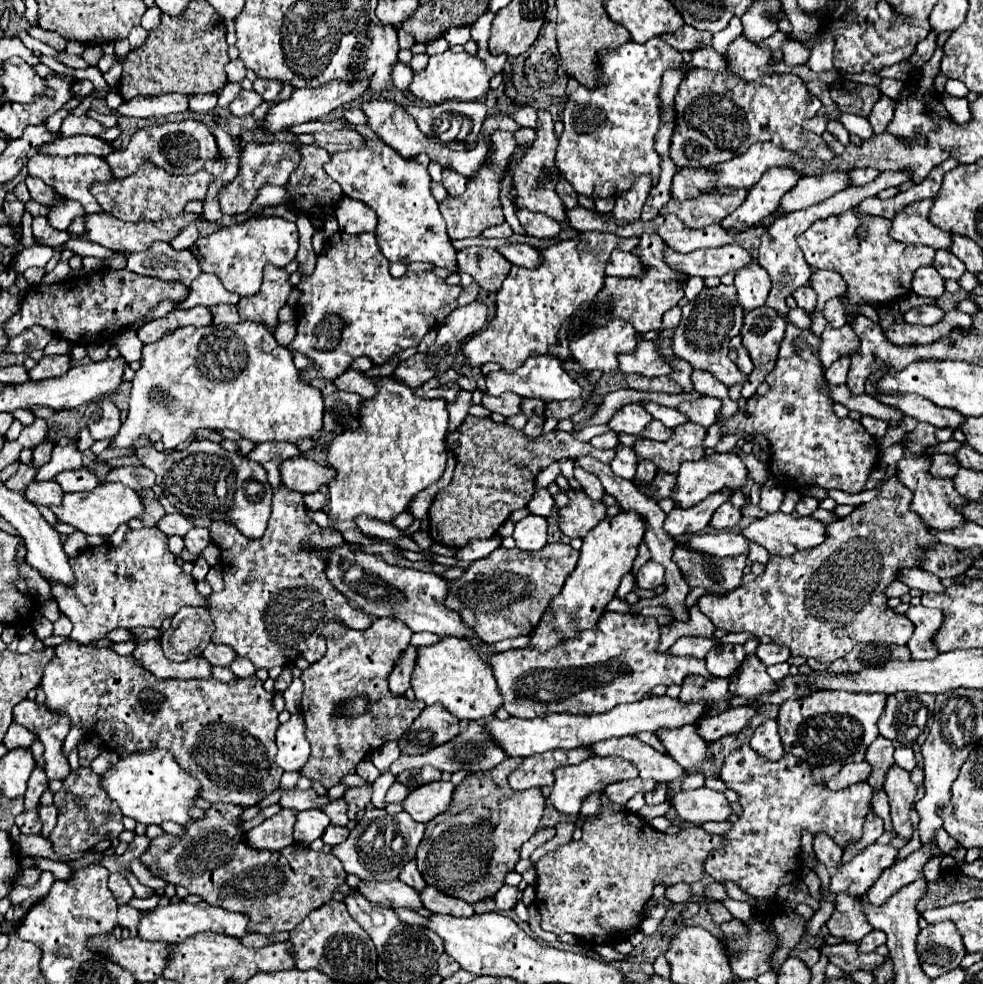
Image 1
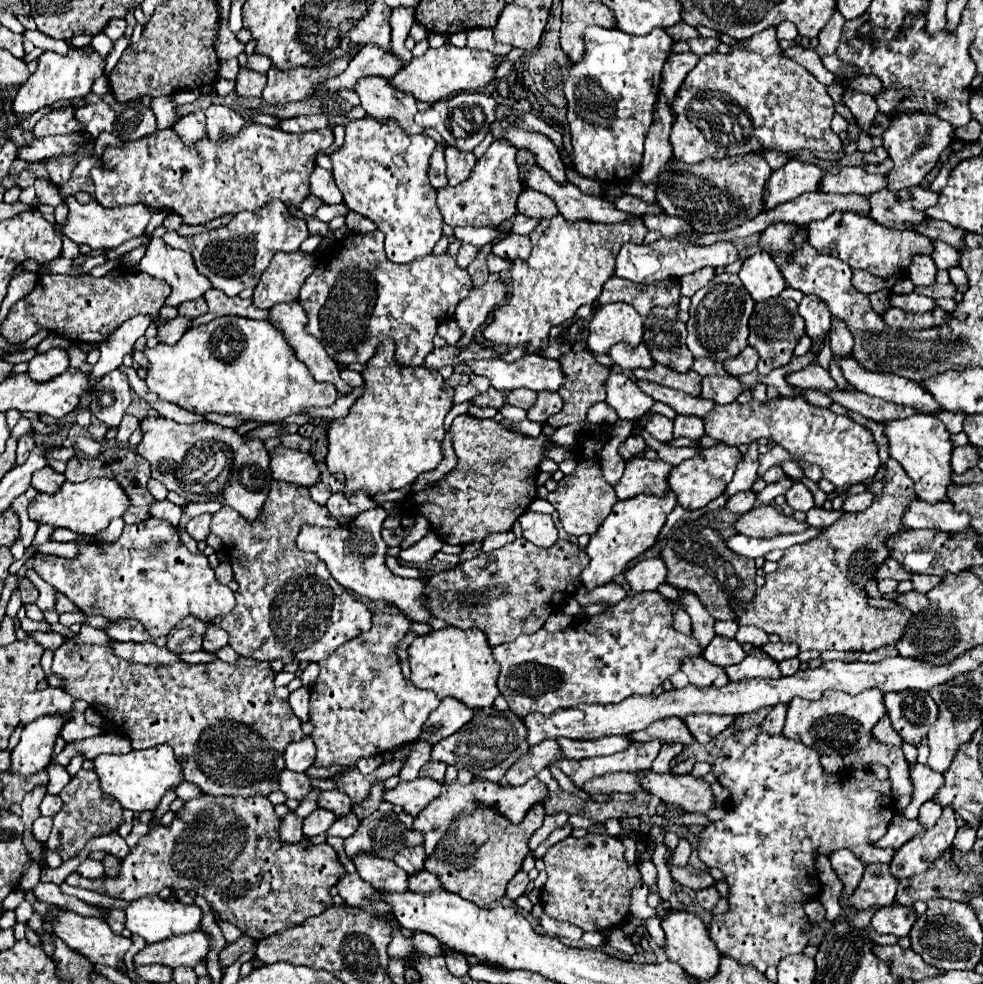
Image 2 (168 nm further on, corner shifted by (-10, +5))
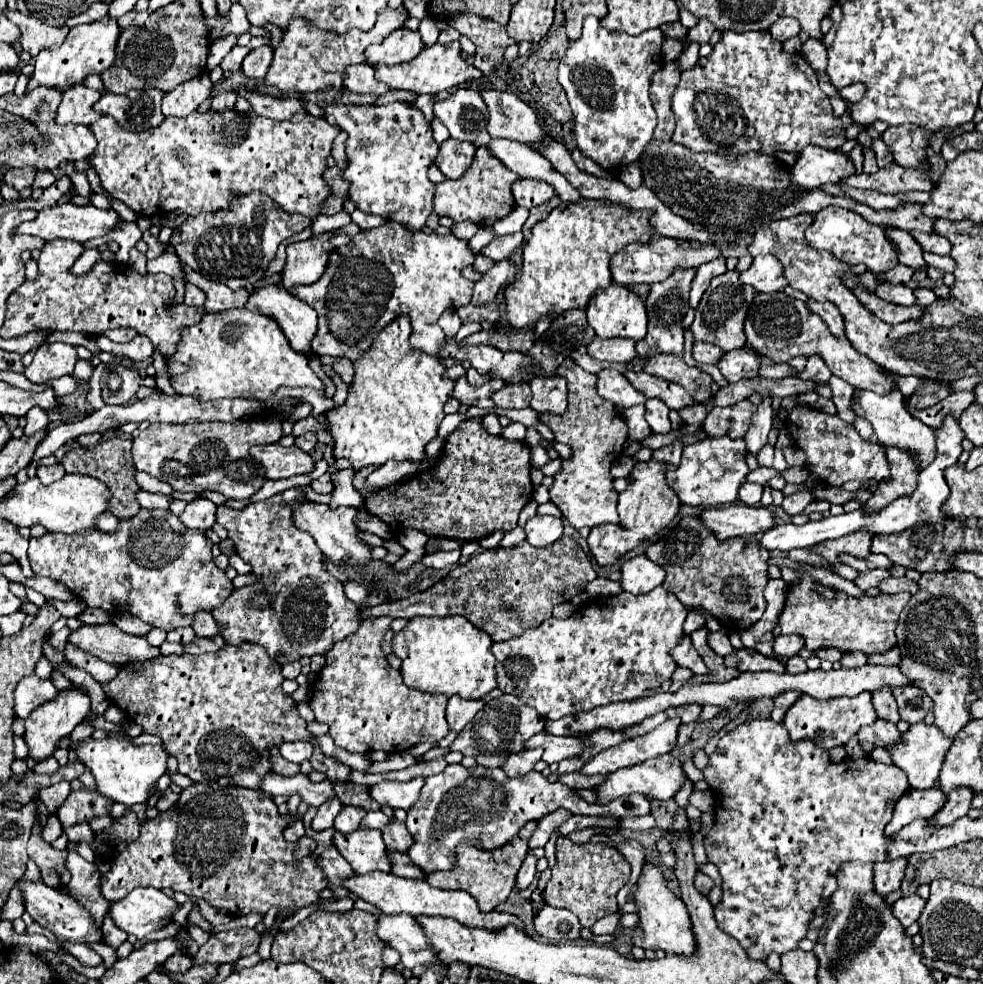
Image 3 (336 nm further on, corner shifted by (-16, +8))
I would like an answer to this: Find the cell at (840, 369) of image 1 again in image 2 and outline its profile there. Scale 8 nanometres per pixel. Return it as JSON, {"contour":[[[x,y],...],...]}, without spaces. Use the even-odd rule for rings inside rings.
{"contour":[[[832,316],[832,332],[830,332],[830,348],[834,352],[834,356],[848,356],[852,352],[852,336],[846,328],[846,324],[842,324],[842,320]]]}

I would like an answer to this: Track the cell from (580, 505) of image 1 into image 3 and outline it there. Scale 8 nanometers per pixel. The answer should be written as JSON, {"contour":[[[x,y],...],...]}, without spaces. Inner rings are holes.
{"contour":[[[570,357],[562,361],[556,373],[568,381],[568,409],[564,415],[544,413],[540,419],[552,429],[556,441],[568,443],[572,447],[574,457],[570,461],[564,461],[562,469],[554,475],[550,501],[562,511],[562,517],[568,519],[574,529],[596,527],[600,523],[616,523],[618,493],[612,487],[614,477],[610,475],[610,467],[612,461],[624,451],[624,443],[628,441],[628,427],[622,415],[618,415],[612,401],[598,395],[596,375],[586,373]]]}

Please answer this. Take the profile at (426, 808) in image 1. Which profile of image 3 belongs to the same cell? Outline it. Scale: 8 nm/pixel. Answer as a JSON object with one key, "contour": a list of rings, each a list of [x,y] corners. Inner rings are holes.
{"contour":[[[424,777],[410,779],[406,783],[400,781],[384,781],[370,787],[370,795],[380,805],[390,805],[392,809],[412,809],[420,799],[420,791],[424,787]]]}

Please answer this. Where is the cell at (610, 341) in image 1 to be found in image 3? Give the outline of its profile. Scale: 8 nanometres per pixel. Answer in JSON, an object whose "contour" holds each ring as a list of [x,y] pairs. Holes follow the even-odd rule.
{"contour":[[[612,285],[604,293],[598,293],[588,303],[586,315],[600,339],[630,337],[640,341],[646,335],[644,301],[622,285]]]}

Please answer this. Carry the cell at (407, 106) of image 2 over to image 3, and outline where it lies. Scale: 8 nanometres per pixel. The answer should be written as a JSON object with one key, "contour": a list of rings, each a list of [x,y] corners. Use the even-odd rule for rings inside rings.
{"contour":[[[366,63],[352,65],[352,69],[346,69],[344,87],[352,93],[372,93],[372,95],[384,95],[392,91],[388,85],[384,85],[374,77],[374,67]]]}

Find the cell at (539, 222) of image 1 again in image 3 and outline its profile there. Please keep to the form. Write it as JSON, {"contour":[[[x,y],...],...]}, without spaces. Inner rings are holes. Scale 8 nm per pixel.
{"contour":[[[520,179],[516,185],[512,185],[512,193],[516,199],[516,205],[522,205],[526,209],[532,209],[536,205],[548,203],[556,193],[554,189],[544,183],[544,181],[530,181],[530,179]]]}

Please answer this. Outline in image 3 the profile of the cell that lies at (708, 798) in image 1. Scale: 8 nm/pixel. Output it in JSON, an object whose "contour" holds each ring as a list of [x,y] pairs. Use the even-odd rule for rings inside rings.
{"contour":[[[666,753],[666,755],[660,755],[660,757],[654,757],[654,759],[648,759],[636,767],[624,767],[616,773],[610,773],[606,775],[606,781],[604,785],[596,791],[598,793],[598,803],[608,803],[616,797],[622,797],[622,795],[630,795],[630,793],[642,793],[642,795],[648,795],[648,797],[654,797],[654,799],[672,799],[686,783],[686,773],[682,769],[682,763],[672,755],[672,753]]]}

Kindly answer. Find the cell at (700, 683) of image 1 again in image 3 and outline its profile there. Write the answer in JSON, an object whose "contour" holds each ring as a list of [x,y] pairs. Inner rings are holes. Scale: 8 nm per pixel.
{"contour":[[[684,635],[684,641],[672,651],[672,657],[674,661],[678,663],[678,667],[686,667],[690,669],[694,675],[706,675],[710,669],[704,665],[702,657],[696,653],[692,641],[688,635]]]}

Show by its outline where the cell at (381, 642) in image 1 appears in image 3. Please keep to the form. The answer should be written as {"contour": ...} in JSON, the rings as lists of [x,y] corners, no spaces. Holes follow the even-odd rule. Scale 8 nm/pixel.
{"contour":[[[370,617],[370,619],[366,619],[366,621],[360,625],[360,629],[358,629],[352,637],[346,637],[344,641],[338,641],[338,643],[334,645],[334,649],[328,651],[328,655],[326,655],[326,665],[324,665],[324,669],[320,671],[320,675],[318,675],[318,677],[314,679],[314,683],[312,683],[310,705],[312,705],[314,713],[316,713],[316,719],[322,721],[322,723],[328,723],[328,725],[330,725],[330,731],[328,731],[328,733],[330,733],[330,737],[334,739],[334,743],[336,743],[338,747],[350,751],[350,753],[372,753],[372,751],[400,753],[400,751],[406,751],[406,749],[410,749],[410,747],[414,747],[414,745],[418,745],[418,743],[422,743],[422,741],[440,741],[440,739],[448,733],[448,725],[446,725],[446,719],[444,719],[444,709],[446,709],[448,697],[442,694],[426,695],[426,693],[422,691],[406,687],[404,681],[402,681],[400,671],[392,669],[390,663],[386,661],[386,655],[384,655],[384,651],[382,651],[382,639],[384,639],[386,631],[390,631],[390,623],[392,623],[390,617]]]}

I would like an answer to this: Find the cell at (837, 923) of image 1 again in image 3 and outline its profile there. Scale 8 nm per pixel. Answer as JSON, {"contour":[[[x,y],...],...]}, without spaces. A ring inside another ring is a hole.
{"contour":[[[904,857],[894,859],[894,861],[886,861],[886,863],[876,863],[876,867],[874,867],[874,891],[878,895],[888,895],[888,893],[900,889],[906,865],[908,865],[908,861]]]}

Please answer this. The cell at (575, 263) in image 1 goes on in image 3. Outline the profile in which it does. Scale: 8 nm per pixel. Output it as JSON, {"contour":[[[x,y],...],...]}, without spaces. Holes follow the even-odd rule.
{"contour":[[[582,199],[580,203],[576,203],[576,205],[564,205],[564,203],[560,203],[544,221],[538,221],[534,227],[532,227],[532,235],[530,235],[530,239],[526,241],[526,245],[524,245],[524,265],[522,265],[522,273],[520,273],[520,277],[512,283],[512,285],[508,285],[506,287],[506,293],[504,293],[504,297],[506,297],[506,317],[508,317],[508,323],[514,327],[514,329],[530,329],[530,327],[534,327],[534,323],[538,321],[538,319],[542,319],[542,317],[546,317],[546,315],[562,315],[566,309],[570,309],[570,307],[586,307],[588,305],[588,301],[596,295],[596,291],[598,289],[608,289],[610,285],[612,285],[612,275],[608,275],[608,263],[610,263],[610,259],[612,259],[612,255],[616,255],[618,251],[622,251],[628,243],[640,242],[648,243],[652,237],[652,233],[654,233],[654,228],[648,223],[648,219],[650,219],[650,215],[653,213],[648,213],[648,211],[636,211],[636,213],[632,213],[632,211],[628,211],[628,209],[620,209],[620,205],[608,205],[608,201],[588,201],[588,199]]]}

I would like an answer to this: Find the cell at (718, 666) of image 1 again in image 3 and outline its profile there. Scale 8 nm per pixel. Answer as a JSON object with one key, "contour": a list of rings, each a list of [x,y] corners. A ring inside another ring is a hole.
{"contour":[[[720,631],[720,633],[710,633],[710,635],[708,635],[708,645],[710,645],[720,657],[726,657],[726,655],[730,655],[730,653],[734,651],[728,635],[722,633],[722,631]]]}

